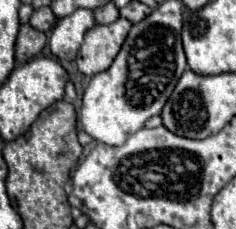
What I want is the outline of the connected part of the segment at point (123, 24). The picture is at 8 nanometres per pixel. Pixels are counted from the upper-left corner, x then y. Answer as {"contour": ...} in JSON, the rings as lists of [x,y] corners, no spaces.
{"contour":[[[118,18],[108,26],[94,26],[92,30],[88,30],[76,58],[78,70],[86,76],[94,76],[98,72],[104,72],[104,68],[110,68],[128,36],[130,26],[132,24],[128,20]]]}

